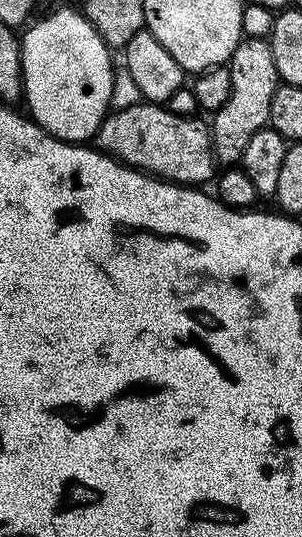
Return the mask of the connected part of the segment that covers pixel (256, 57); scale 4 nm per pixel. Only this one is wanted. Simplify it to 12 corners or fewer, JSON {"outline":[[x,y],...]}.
{"outline":[[272,47],[232,51],[232,95],[209,122],[214,155],[237,166],[267,128],[280,84]]}

